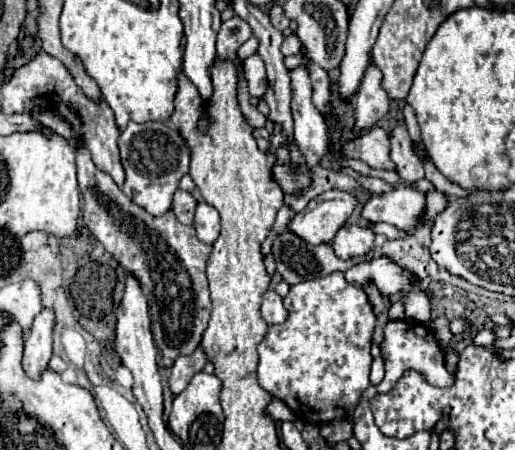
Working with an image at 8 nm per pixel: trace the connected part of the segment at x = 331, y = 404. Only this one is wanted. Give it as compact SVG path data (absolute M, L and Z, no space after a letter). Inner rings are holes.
M335 271L317 281L303 281L293 285L283 303L289 311L287 321L269 327L267 337L263 343L259 343L259 385L273 397L287 403L293 413L307 423L325 425L333 419L353 417L361 393L369 387L369 369L373 361L369 349L375 329L375 313L367 301L365 291L347 283L343 273Z

